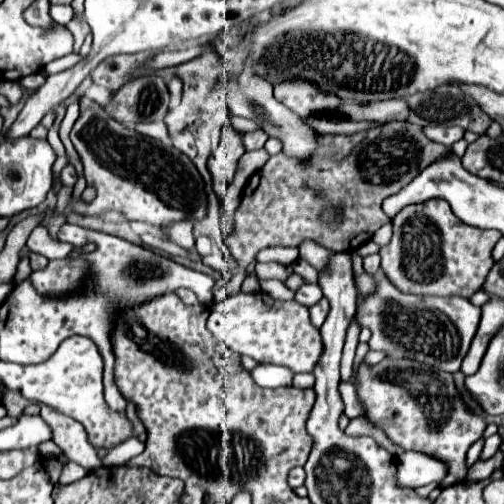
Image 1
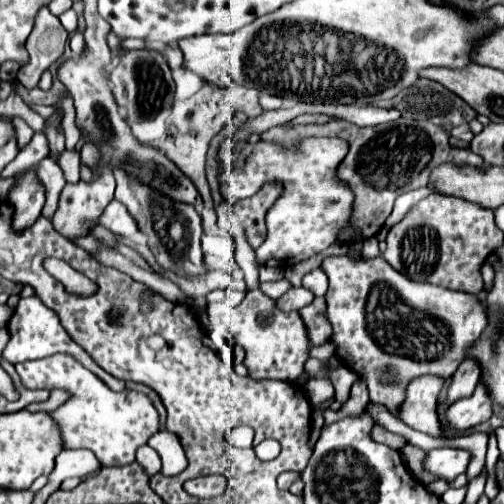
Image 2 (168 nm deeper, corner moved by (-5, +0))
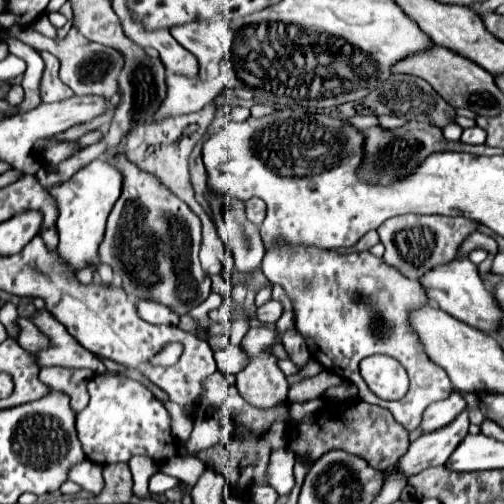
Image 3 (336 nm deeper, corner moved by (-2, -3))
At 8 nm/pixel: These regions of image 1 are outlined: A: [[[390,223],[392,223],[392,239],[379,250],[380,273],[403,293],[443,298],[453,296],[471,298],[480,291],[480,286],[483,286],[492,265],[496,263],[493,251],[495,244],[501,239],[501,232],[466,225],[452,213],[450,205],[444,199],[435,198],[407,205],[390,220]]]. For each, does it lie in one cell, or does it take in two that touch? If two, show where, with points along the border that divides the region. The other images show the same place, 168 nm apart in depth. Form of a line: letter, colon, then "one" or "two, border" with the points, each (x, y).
A: one

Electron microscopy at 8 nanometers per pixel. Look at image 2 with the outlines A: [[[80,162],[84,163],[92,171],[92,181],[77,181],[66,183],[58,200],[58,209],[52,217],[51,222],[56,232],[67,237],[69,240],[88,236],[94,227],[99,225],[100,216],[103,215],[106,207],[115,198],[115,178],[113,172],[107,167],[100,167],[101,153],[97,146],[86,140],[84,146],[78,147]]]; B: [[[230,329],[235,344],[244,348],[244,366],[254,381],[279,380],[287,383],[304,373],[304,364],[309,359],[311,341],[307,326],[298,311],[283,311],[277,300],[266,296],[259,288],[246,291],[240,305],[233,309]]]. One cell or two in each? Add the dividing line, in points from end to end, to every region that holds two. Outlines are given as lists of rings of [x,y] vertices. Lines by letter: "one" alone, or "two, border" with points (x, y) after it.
A: one
B: one

